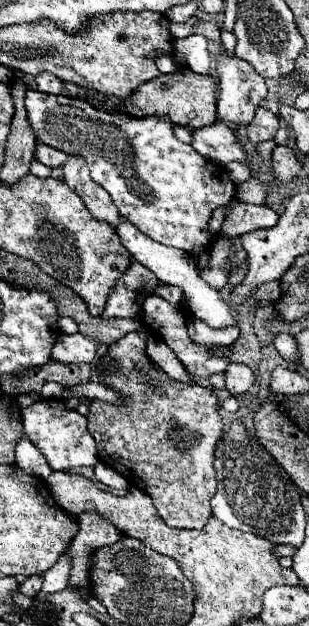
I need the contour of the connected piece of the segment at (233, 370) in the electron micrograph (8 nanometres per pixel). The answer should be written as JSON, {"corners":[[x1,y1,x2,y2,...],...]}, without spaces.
{"corners":[[229,364,225,372,225,384,233,396,239,396,245,394,255,384,255,374,245,364]]}

